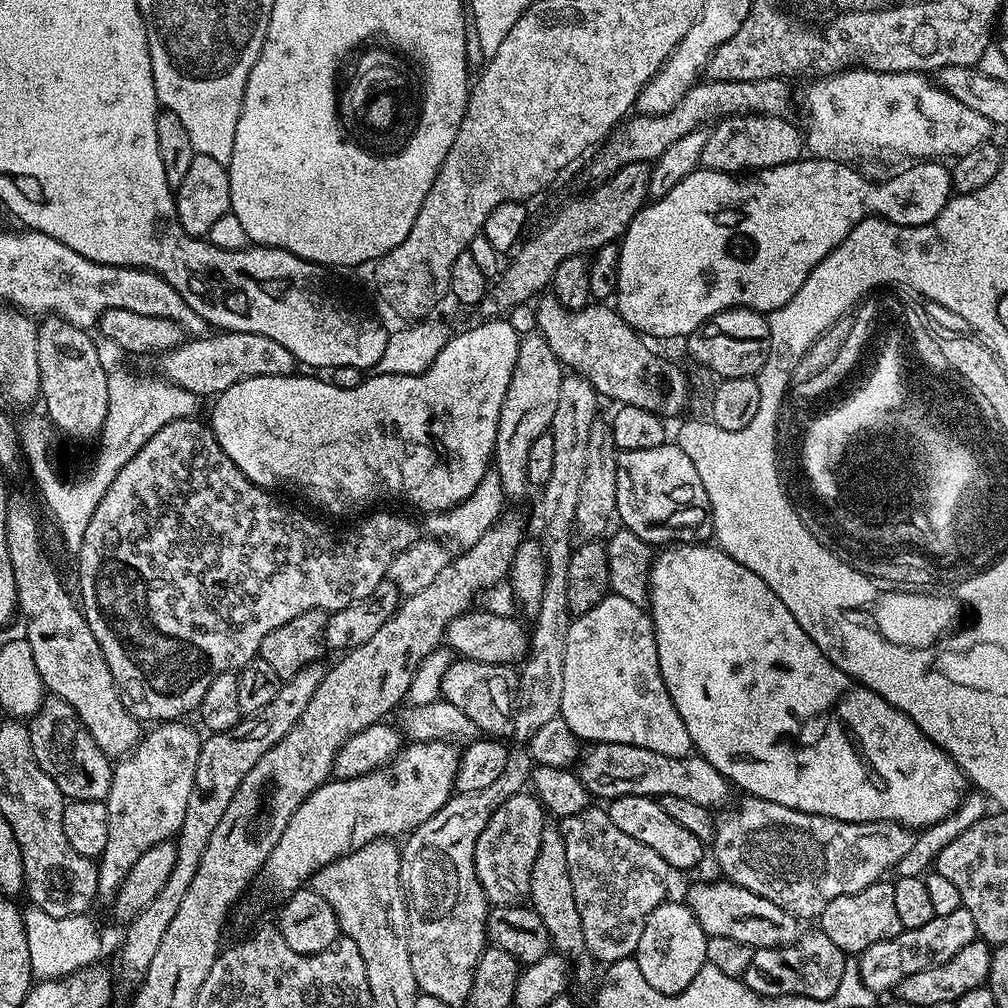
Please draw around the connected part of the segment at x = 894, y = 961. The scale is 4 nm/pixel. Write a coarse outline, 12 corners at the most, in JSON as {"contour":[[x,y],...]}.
{"contour":[[961,906],[859,953],[872,992],[954,958],[977,939]]}

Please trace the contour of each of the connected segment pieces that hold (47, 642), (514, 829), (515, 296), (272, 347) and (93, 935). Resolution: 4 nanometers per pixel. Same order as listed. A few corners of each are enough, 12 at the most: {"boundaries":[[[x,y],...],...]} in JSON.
{"boundaries":[[[9,491],[6,550],[34,666],[110,758],[142,727]],[[530,792],[491,815],[475,872],[491,905],[525,901],[545,823]],[[649,165],[622,166],[511,253],[480,299],[503,317],[566,258],[619,241],[649,199]],[[223,330],[163,353],[163,379],[215,398],[246,378],[291,376],[266,334]],[[23,909],[37,981],[93,967],[100,936],[91,915],[54,918]]]}

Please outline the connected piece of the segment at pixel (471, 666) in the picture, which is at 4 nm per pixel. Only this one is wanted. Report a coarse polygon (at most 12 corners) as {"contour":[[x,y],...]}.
{"contour":[[456,658],[440,695],[481,733],[514,730],[517,669]]}

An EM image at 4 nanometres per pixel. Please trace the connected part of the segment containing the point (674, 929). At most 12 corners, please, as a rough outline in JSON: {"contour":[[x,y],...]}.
{"contour":[[687,903],[646,917],[634,959],[654,990],[677,996],[707,964]]}

